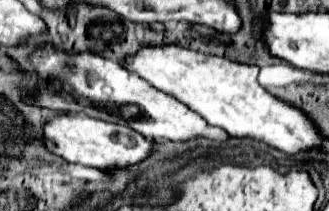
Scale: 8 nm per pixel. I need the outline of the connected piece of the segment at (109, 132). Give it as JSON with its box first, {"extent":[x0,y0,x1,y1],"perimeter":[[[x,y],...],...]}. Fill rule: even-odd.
{"extent":[44,115,156,171],"perimeter":[[[66,115],[66,117],[52,119],[44,127],[44,137],[50,151],[56,153],[58,157],[64,157],[70,163],[88,165],[102,171],[128,169],[132,165],[138,165],[150,159],[150,155],[156,153],[156,143],[152,139],[146,139],[138,131],[124,125],[82,117],[82,115]]]}

